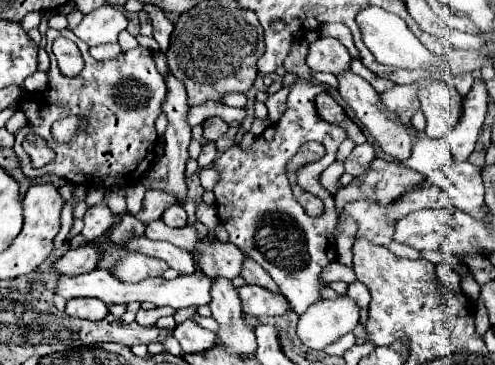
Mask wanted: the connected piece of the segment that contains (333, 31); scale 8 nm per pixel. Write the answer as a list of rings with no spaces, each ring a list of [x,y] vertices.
[[[325,23],[323,27],[319,27],[319,35],[329,35],[329,37],[339,39],[339,41],[343,43],[343,47],[349,51],[351,59],[361,59],[357,47],[355,47],[355,43],[353,43],[353,35],[351,35],[351,31],[349,31],[347,25],[343,25],[343,23],[329,23],[329,25],[327,25],[327,23]]]

